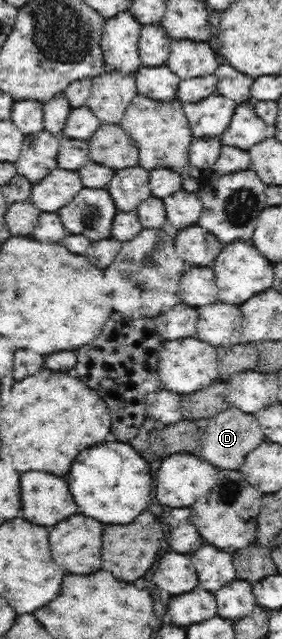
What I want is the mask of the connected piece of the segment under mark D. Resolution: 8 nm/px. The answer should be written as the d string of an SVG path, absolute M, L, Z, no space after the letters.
M229 408L209 419L209 424L201 430L201 458L213 464L217 470L237 470L243 467L247 456L259 448L266 439L256 414L241 412L239 408Z

